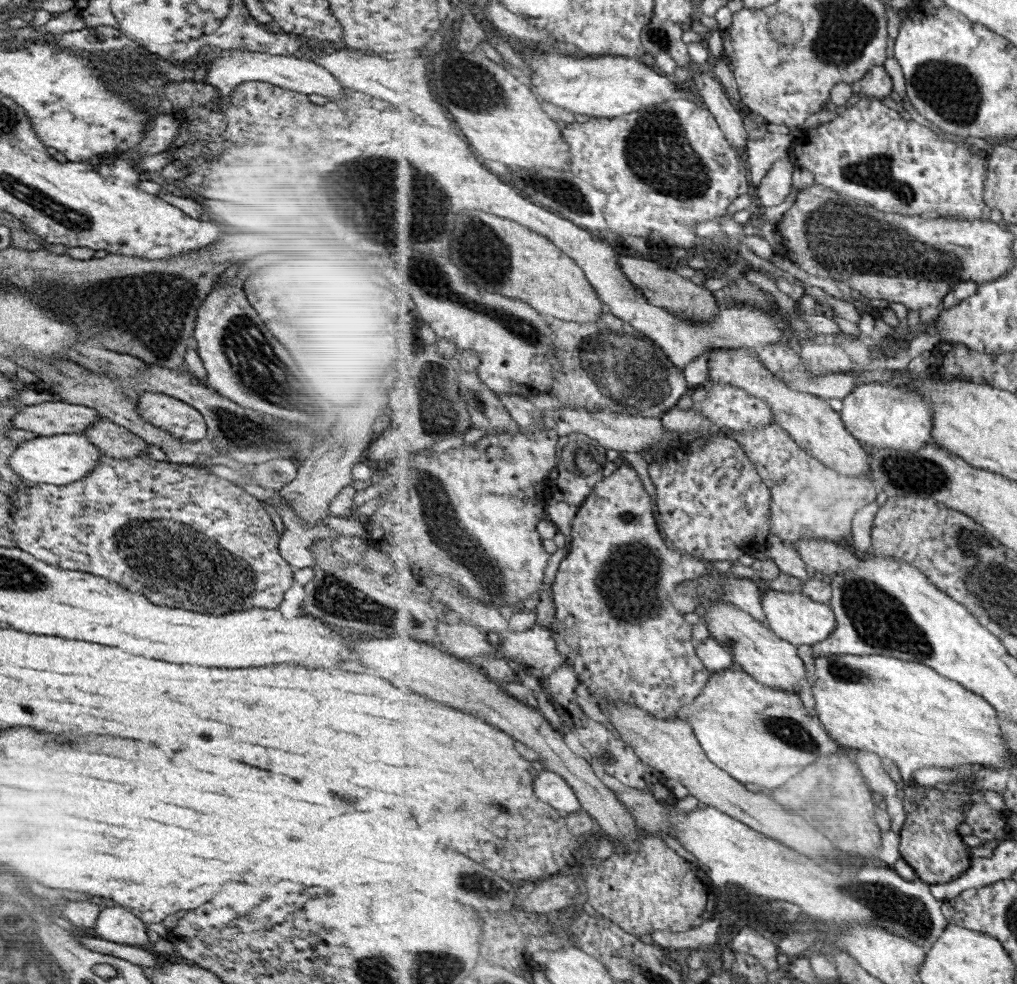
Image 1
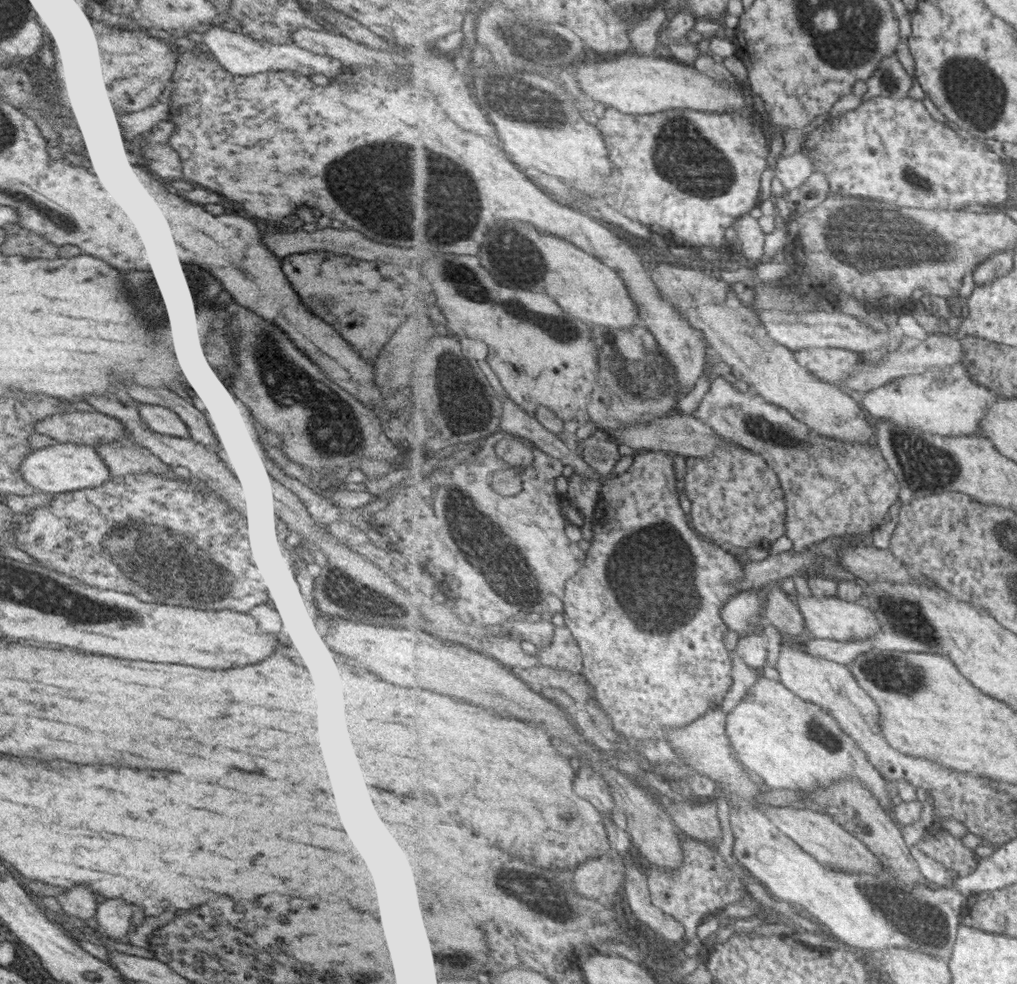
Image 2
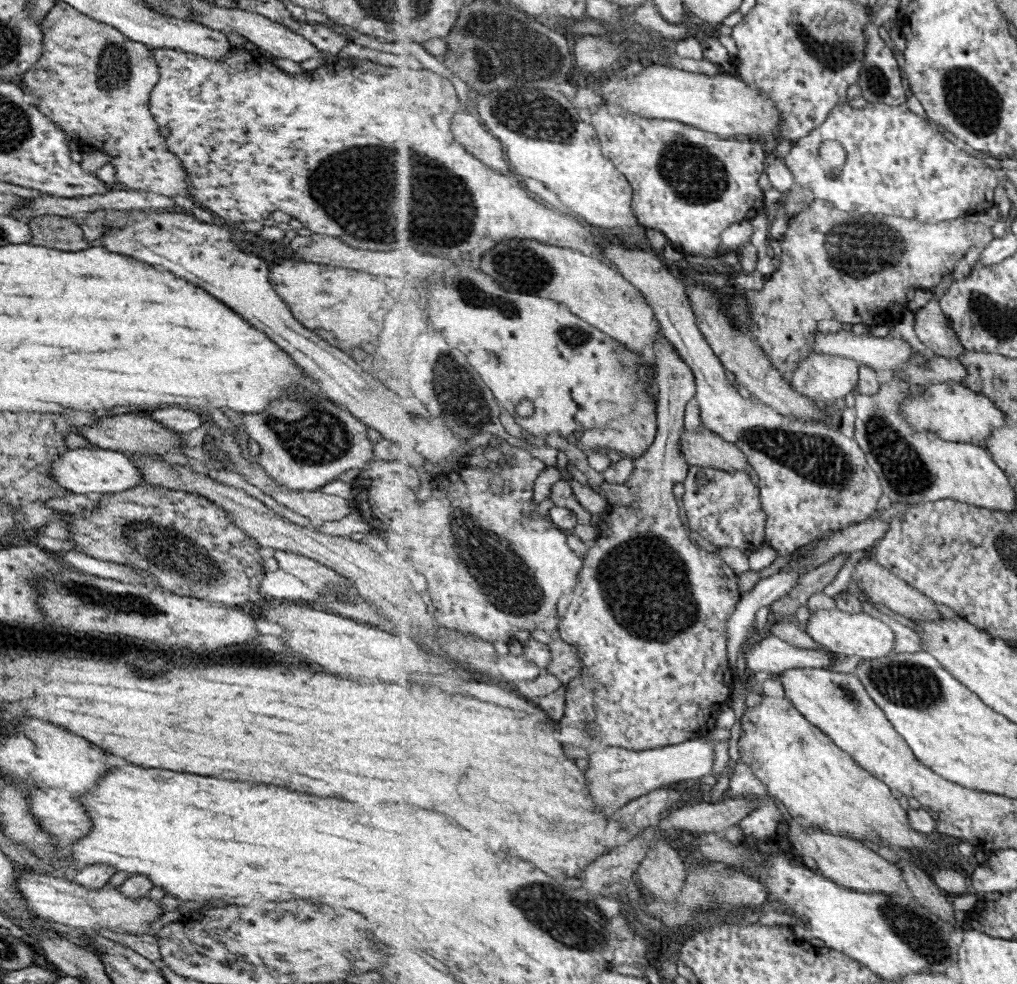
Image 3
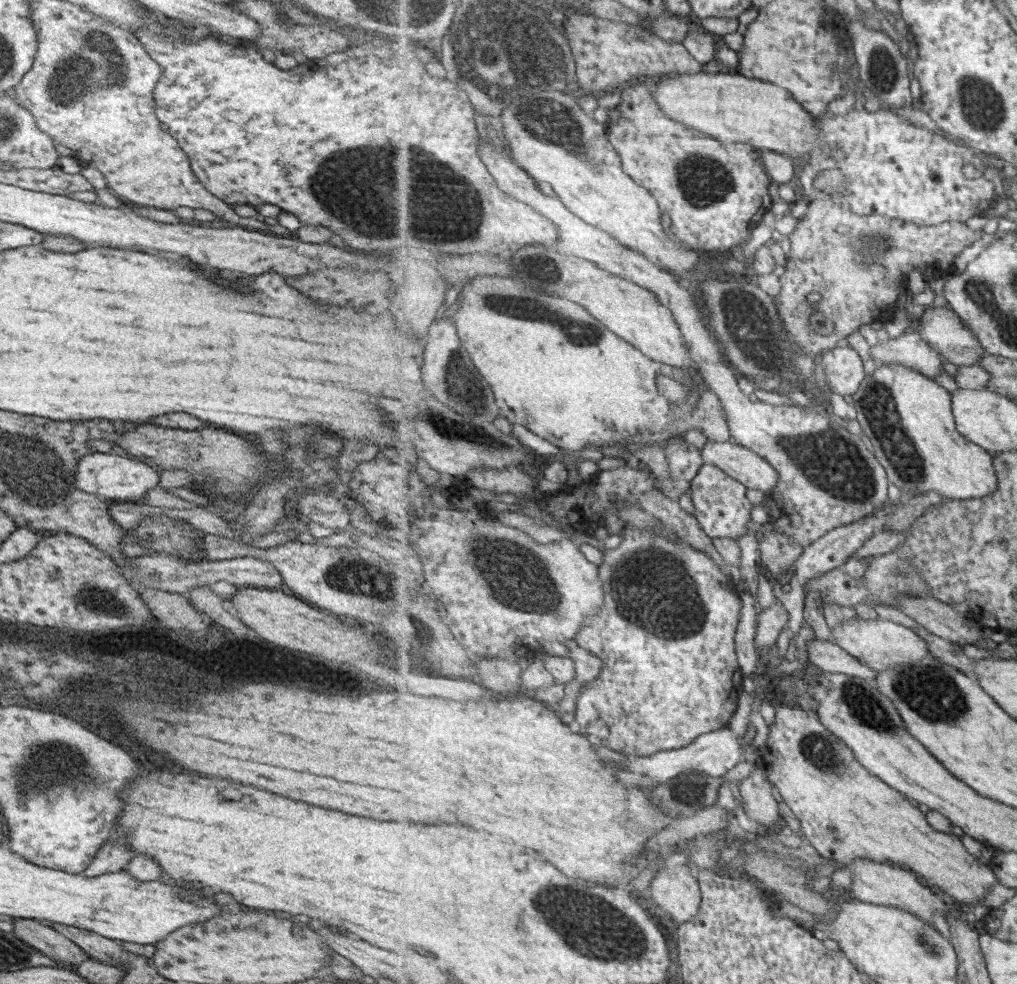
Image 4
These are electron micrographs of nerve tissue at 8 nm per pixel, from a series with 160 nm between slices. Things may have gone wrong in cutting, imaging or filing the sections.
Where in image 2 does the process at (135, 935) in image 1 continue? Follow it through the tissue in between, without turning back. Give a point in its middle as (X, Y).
(113, 918)

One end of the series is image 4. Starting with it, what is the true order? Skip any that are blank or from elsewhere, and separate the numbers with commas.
4, 3, 2, 1

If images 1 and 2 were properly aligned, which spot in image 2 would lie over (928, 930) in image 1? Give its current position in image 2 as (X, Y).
(934, 928)

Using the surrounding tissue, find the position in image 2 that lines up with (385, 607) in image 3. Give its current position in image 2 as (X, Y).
(396, 603)

